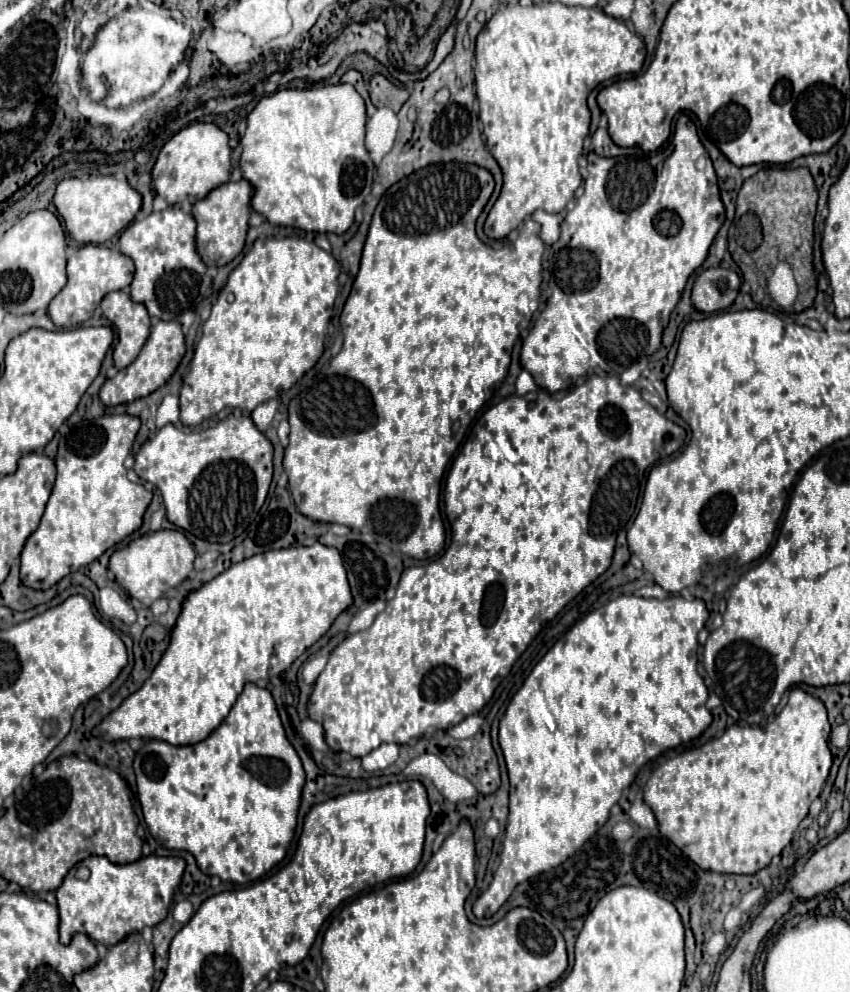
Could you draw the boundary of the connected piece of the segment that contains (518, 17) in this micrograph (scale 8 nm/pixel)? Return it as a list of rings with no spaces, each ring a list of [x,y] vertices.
[[[549,2],[545,6],[507,6],[495,12],[477,36],[475,48],[475,91],[479,100],[479,118],[487,136],[487,148],[503,170],[503,190],[485,220],[485,234],[503,240],[535,210],[561,212],[582,185],[578,159],[589,134],[591,112],[587,96],[605,80],[621,74],[635,74],[645,62],[643,40],[621,20],[603,14],[597,8],[565,6]]]

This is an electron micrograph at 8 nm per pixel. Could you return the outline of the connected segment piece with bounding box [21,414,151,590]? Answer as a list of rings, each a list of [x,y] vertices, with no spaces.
[[[111,414],[75,424],[59,442],[57,480],[39,528],[21,552],[21,580],[27,588],[49,590],[61,578],[95,562],[105,550],[141,528],[151,492],[127,478],[123,466],[139,432],[139,418]]]

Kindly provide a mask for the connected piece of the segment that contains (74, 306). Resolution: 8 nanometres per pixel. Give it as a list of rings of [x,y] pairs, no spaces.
[[[97,244],[81,246],[67,260],[69,280],[67,280],[65,288],[49,304],[51,320],[55,322],[55,326],[61,326],[61,328],[71,328],[71,326],[77,326],[77,324],[89,320],[91,314],[95,312],[95,308],[99,308],[101,300],[109,292],[123,290],[133,282],[133,274],[135,274],[133,260],[123,256],[119,250],[111,250],[107,246],[97,246]]]

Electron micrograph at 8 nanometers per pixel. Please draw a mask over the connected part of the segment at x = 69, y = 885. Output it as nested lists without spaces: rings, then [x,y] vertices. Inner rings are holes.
[[[89,856],[89,858],[85,858],[83,862],[81,862],[81,866],[77,869],[75,874],[75,868],[65,876],[65,880],[63,880],[63,884],[57,888],[57,908],[59,908],[59,918],[61,918],[61,924],[59,924],[59,932],[61,932],[61,942],[63,944],[69,944],[71,940],[73,940],[73,936],[75,934],[85,934],[85,936],[89,936],[91,940],[95,940],[95,942],[101,942],[101,944],[105,944],[105,946],[115,946],[115,944],[119,944],[119,942],[123,942],[129,934],[135,934],[135,932],[141,932],[145,926],[157,926],[159,922],[163,922],[165,918],[167,918],[167,912],[169,912],[169,906],[171,906],[171,902],[173,902],[173,894],[175,894],[175,890],[179,888],[179,884],[181,884],[181,878],[183,878],[183,872],[185,872],[185,860],[183,858],[173,858],[173,856],[167,856],[167,858],[163,858],[163,856],[143,856],[143,858],[139,858],[137,862],[133,862],[133,864],[123,864],[123,866],[119,866],[119,864],[111,864],[105,856]]]

